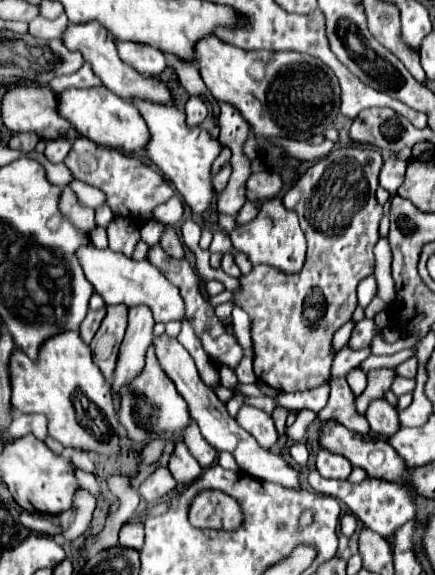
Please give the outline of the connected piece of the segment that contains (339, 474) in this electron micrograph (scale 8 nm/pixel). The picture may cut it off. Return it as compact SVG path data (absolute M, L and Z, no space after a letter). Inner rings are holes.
M320 448L316 456L316 468L324 478L338 478L338 480L346 480L352 472L352 464L344 456L324 448Z

